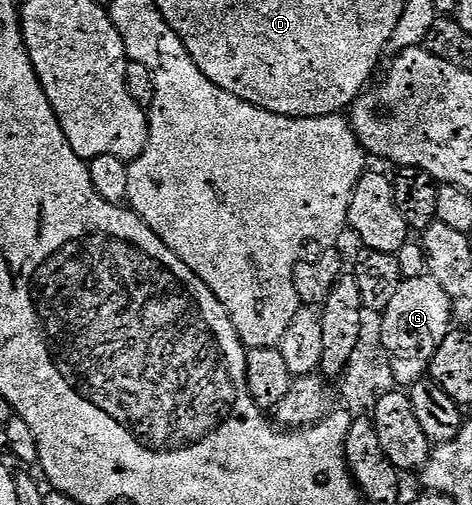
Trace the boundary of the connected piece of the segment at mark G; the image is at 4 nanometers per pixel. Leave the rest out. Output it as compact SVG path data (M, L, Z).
M421 273L410 278L407 276L393 288L382 314L384 320L378 323L378 330L392 361L395 382L400 385L411 385L425 378L428 364L431 363L438 345L442 345L442 341L454 327L449 295L430 274Z

